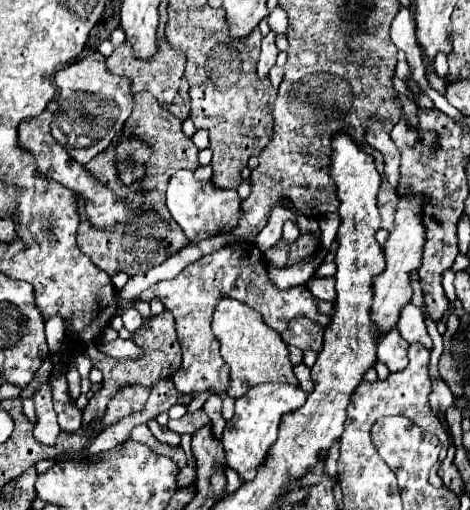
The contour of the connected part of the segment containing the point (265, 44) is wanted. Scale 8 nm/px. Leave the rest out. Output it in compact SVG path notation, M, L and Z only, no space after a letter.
M272 32L262 38L262 52L260 52L258 70L256 70L256 74L258 74L260 78L266 78L268 72L270 72L270 68L276 64L278 48L276 48L276 44L274 44L274 38L276 38L276 34L272 34Z

